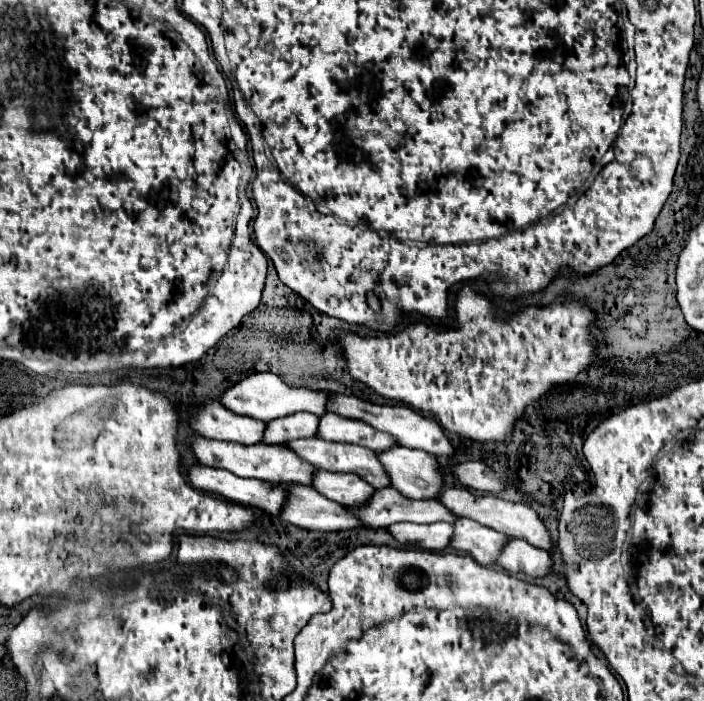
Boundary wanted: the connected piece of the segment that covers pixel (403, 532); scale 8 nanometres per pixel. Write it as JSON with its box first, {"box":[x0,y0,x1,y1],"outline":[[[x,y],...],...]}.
{"box":[387,523,453,551],"outline":[[[393,523],[387,531],[405,545],[415,545],[427,551],[443,551],[449,547],[453,539],[453,525],[449,523],[431,523],[431,525],[417,525],[417,523]]]}

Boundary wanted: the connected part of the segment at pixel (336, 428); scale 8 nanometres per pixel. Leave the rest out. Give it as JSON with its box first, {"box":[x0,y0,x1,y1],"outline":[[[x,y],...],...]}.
{"box":[319,413,399,453],"outline":[[[327,413],[321,417],[321,431],[319,437],[325,441],[337,441],[337,443],[355,443],[361,447],[367,447],[375,453],[389,451],[393,445],[399,445],[389,433],[373,429],[365,421],[357,419],[345,419],[337,413]]]}

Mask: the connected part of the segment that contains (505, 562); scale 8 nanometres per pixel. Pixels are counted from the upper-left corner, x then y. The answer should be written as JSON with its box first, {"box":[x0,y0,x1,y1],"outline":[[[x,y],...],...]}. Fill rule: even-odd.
{"box":[499,539,553,577],"outline":[[[509,539],[499,555],[499,567],[509,573],[525,573],[529,577],[547,577],[553,571],[553,561],[547,551],[537,551],[523,539]]]}

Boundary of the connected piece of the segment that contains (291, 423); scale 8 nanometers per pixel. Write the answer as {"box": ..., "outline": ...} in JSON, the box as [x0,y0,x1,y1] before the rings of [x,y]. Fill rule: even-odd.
{"box":[265,413,319,443],"outline":[[[297,413],[285,419],[275,419],[267,423],[265,429],[265,443],[289,443],[293,439],[309,439],[317,437],[319,417],[309,413]]]}

